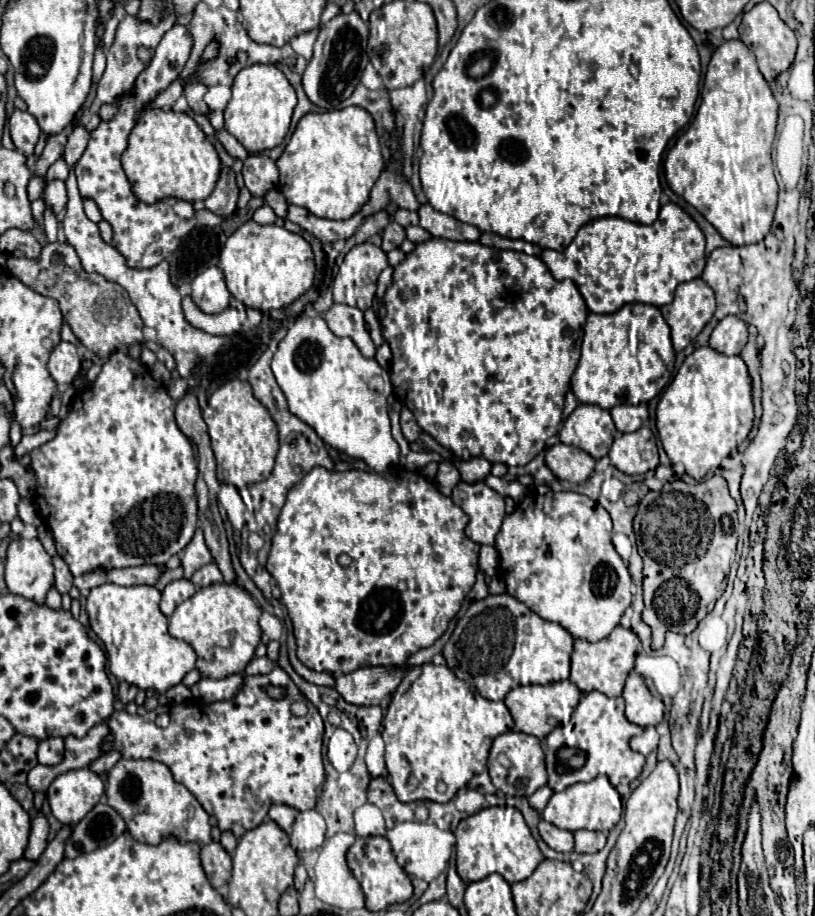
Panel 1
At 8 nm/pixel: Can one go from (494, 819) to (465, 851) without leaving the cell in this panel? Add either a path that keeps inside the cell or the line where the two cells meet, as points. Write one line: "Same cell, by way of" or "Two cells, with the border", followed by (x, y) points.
Same cell, by way of (465, 849)

